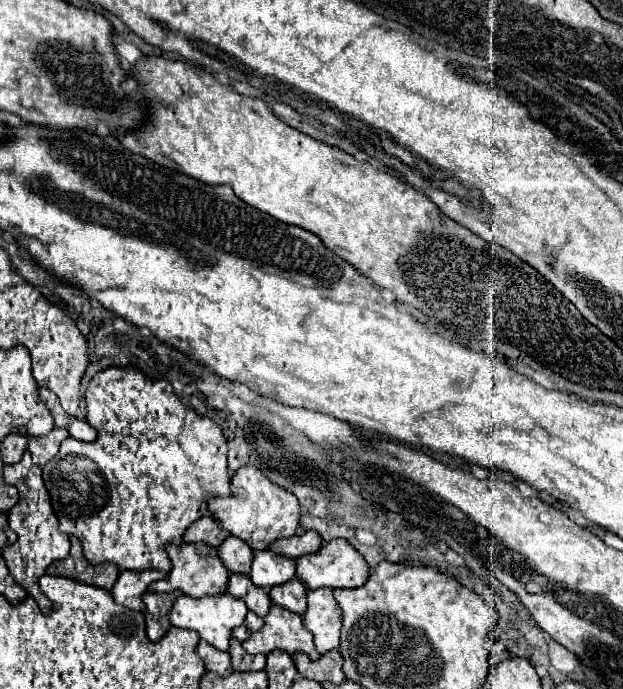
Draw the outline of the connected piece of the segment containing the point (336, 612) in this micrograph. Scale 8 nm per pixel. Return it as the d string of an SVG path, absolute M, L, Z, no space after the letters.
M317 588L307 592L307 612L303 614L303 624L313 634L319 654L339 646L341 608L333 598L331 588Z

